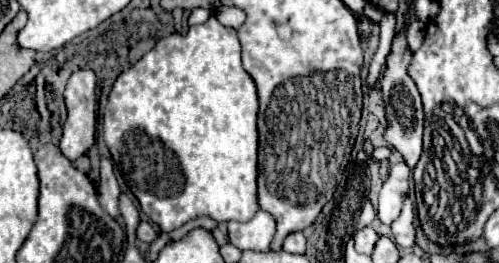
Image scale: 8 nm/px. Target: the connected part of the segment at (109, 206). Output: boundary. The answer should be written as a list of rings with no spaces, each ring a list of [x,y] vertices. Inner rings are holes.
[[[101,159],[101,183],[99,183],[99,203],[107,211],[107,215],[113,215],[113,219],[119,219],[119,183],[113,175],[111,159]]]

